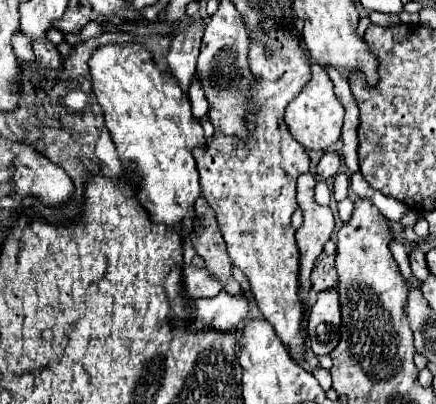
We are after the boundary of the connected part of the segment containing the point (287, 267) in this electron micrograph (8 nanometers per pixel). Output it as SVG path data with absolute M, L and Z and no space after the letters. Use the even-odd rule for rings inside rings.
M278 30L274 34L250 34L250 70L258 78L258 84L252 94L252 104L248 114L248 126L250 126L250 138L246 144L240 144L234 138L226 138L222 134L214 134L214 140L206 144L204 150L194 150L194 158L198 162L200 170L200 186L202 196L216 212L218 226L224 234L224 240L228 244L230 260L238 270L244 272L244 276L250 282L250 292L258 302L260 312L264 318L274 326L278 338L288 348L294 360L306 358L306 320L308 314L304 314L304 306L300 306L298 286L300 286L300 250L294 238L294 230L290 230L290 218L298 208L296 202L296 182L300 174L306 174L310 170L310 156L306 150L292 138L286 122L284 122L284 110L286 106L300 94L300 90L310 80L310 64L302 54L302 44L296 40L296 36ZM264 48L270 48L274 52L272 58L264 56Z

